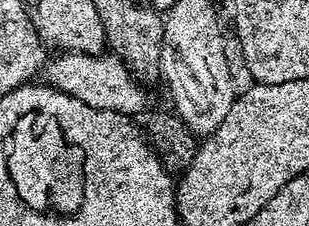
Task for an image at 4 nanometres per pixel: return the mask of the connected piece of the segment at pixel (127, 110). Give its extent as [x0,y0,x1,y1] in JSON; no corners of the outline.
[43,52,145,117]

